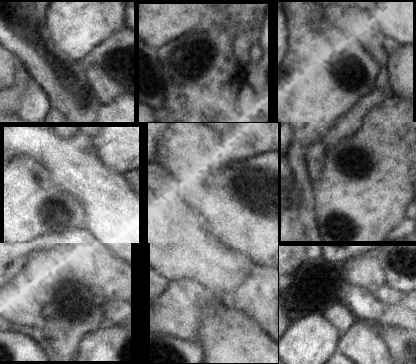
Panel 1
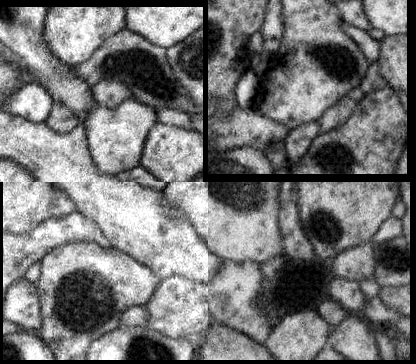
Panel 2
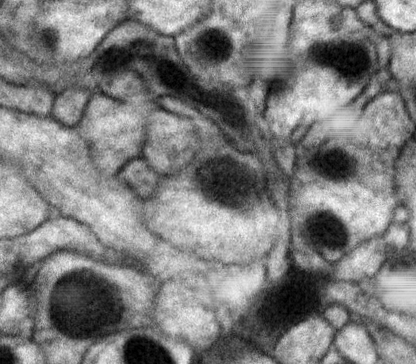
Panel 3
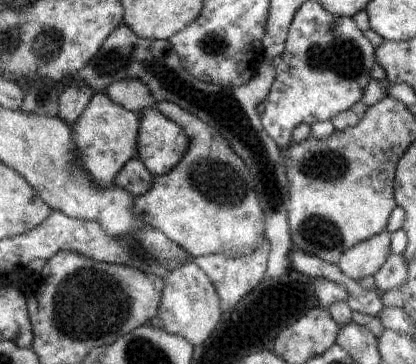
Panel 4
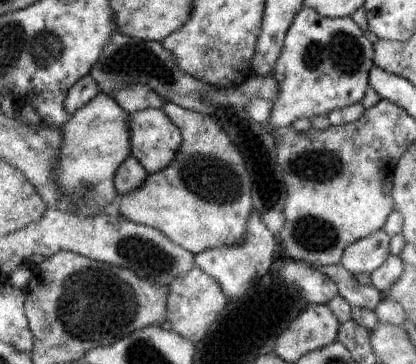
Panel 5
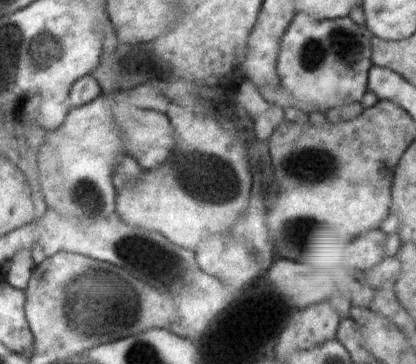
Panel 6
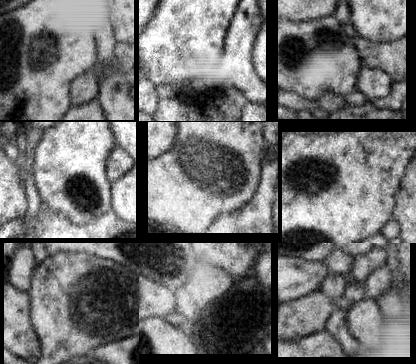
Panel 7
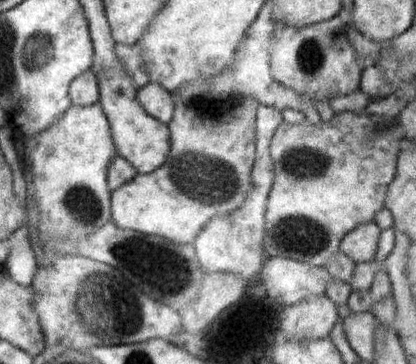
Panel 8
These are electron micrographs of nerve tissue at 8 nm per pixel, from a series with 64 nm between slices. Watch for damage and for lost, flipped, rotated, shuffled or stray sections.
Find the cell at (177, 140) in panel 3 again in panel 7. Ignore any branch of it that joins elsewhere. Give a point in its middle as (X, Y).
(152, 126)

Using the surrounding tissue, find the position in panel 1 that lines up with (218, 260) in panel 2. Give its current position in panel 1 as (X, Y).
(238, 260)

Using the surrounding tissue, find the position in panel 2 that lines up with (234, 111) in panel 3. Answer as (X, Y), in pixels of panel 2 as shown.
(223, 106)

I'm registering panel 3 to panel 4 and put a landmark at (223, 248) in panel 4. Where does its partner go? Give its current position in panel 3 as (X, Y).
(223, 250)

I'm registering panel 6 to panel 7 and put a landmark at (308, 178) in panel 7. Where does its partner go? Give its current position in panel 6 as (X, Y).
(303, 167)

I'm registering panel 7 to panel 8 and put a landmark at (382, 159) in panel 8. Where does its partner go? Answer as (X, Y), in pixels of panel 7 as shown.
(388, 168)

